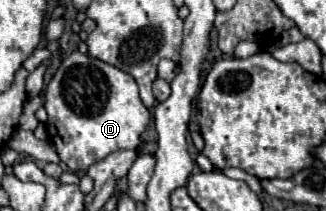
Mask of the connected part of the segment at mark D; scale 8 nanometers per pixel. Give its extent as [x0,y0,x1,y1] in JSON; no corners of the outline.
[44,51,152,173]

